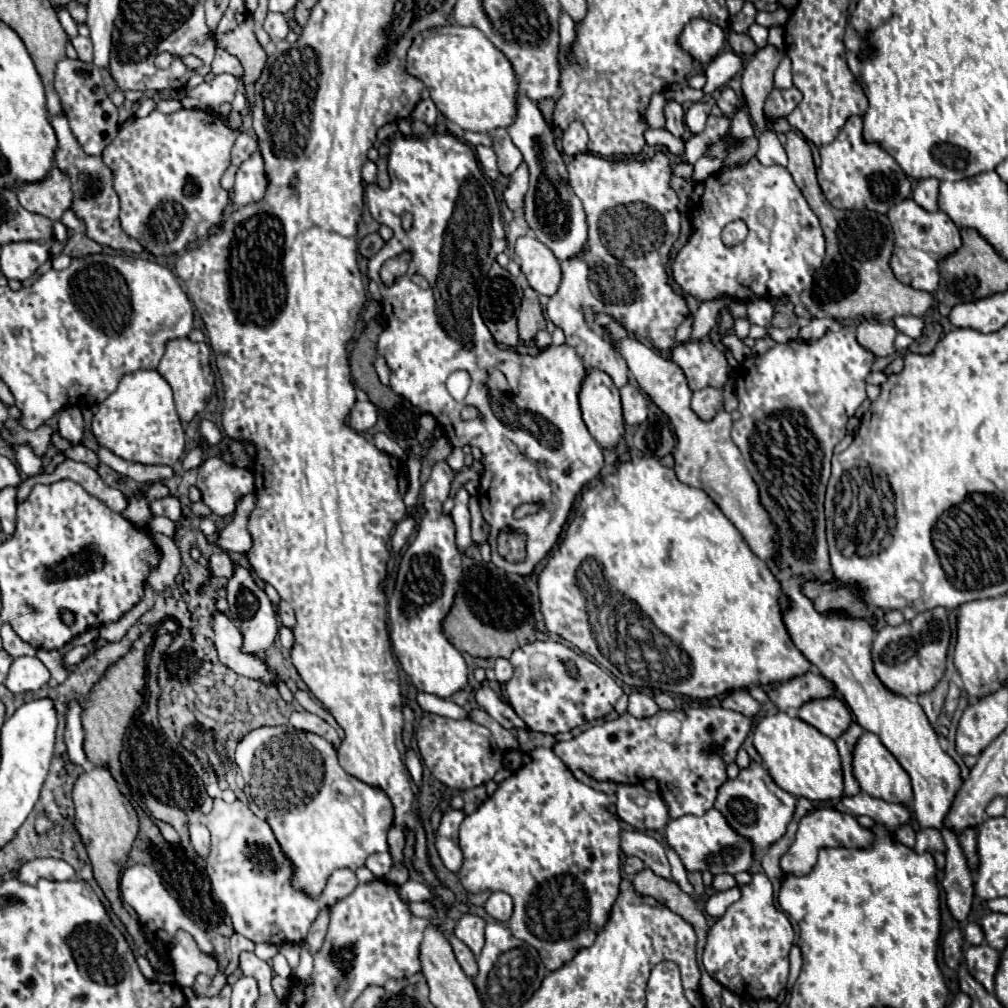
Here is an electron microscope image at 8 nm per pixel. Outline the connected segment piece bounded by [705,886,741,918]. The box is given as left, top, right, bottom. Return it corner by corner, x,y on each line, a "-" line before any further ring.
735,886
735,888
729,888
729,890
723,890
723,892
715,892
715,894
711,894
711,898
707,900
707,914
709,916
715,916
715,918
719,918
719,916
723,916
725,914
725,910
733,904
733,902
737,902
739,900
739,896
741,896
741,890

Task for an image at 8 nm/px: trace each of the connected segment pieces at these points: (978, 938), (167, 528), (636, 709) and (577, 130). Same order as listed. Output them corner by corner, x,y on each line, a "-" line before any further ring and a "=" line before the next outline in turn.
969,922
963,932
965,932
967,944
981,944
985,940
985,934
983,934
983,930
981,930
981,926
977,922
=
153,518
153,520
149,522
149,528
151,528
153,532
161,532
161,534
165,534
165,536
173,536
173,534
175,534
175,524
173,524
169,518
=
631,692
629,694
629,708
627,708
635,718
649,718
659,712
659,706
649,694
641,692
=
575,120
563,132
563,152
569,156
575,156
579,152
585,152
585,148
587,148
587,130
585,130
583,122

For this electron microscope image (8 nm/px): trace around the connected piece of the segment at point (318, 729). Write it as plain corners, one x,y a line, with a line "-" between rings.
305,710
294,711
291,714
291,726
295,726
296,730
315,733
325,738
327,742
331,742
335,748
339,748
339,744
341,744
335,728
331,728
325,720

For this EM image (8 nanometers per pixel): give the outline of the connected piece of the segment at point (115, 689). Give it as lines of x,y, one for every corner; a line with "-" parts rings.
145,632
129,650
129,654
113,664
105,676
93,686
85,710
83,710
83,730
85,730
85,754
95,766
103,766
111,770
113,778
117,780
121,792
131,798
131,792
125,784
125,778
121,774
121,764
119,764
119,752
123,748
123,738
127,732
127,726
133,718
133,714
139,710
143,704
143,694
145,694
145,658
147,650
153,644
153,632

